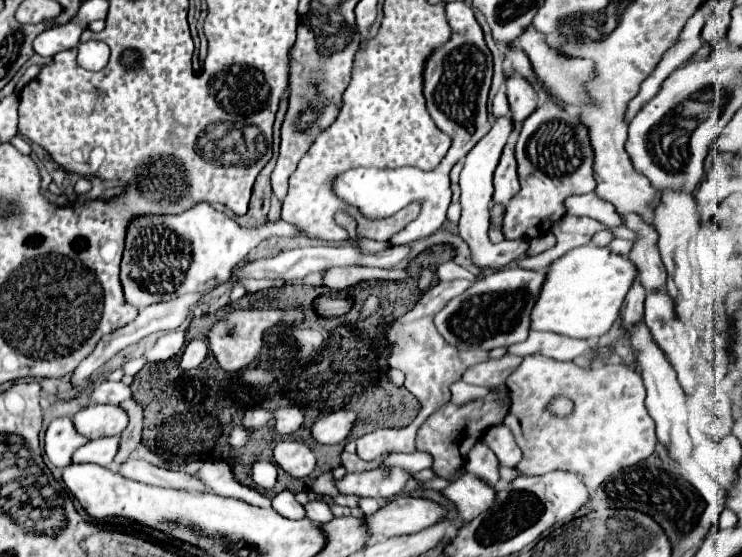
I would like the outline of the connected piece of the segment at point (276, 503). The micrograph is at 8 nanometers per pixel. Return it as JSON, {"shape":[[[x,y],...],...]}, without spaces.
{"shape":[[[283,490],[273,498],[273,508],[281,514],[287,516],[291,520],[299,520],[305,516],[305,508],[295,500],[295,492],[291,490]]]}

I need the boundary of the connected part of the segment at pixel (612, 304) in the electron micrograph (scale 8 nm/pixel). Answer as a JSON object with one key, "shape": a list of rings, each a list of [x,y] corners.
{"shape":[[[593,244],[575,248],[549,266],[543,294],[539,296],[539,302],[531,312],[531,328],[559,328],[551,332],[571,338],[597,340],[611,330],[613,322],[619,316],[619,308],[637,278],[637,266],[627,256],[611,252],[611,248],[599,248]]]}

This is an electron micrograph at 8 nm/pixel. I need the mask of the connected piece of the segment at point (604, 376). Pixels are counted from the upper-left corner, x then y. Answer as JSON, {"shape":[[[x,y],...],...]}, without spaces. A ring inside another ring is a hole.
{"shape":[[[527,356],[523,366],[519,366],[519,370],[515,370],[507,380],[507,388],[511,390],[513,402],[503,422],[511,428],[517,444],[523,450],[519,470],[527,476],[541,476],[551,470],[577,470],[583,474],[587,488],[595,492],[595,488],[607,476],[649,458],[657,446],[655,424],[651,422],[651,416],[645,408],[643,378],[625,364],[607,364],[595,370],[583,370],[573,362],[559,362],[547,356]],[[555,396],[569,398],[575,410],[569,416],[557,418],[547,408]]]}

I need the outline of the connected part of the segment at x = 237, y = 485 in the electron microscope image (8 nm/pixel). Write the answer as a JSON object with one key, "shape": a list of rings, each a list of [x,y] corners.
{"shape":[[[213,460],[207,462],[197,476],[207,482],[219,496],[231,496],[237,500],[243,500],[251,506],[259,506],[259,508],[271,508],[271,498],[267,498],[263,492],[253,490],[243,486],[235,474],[233,474],[233,466],[227,460]]]}

